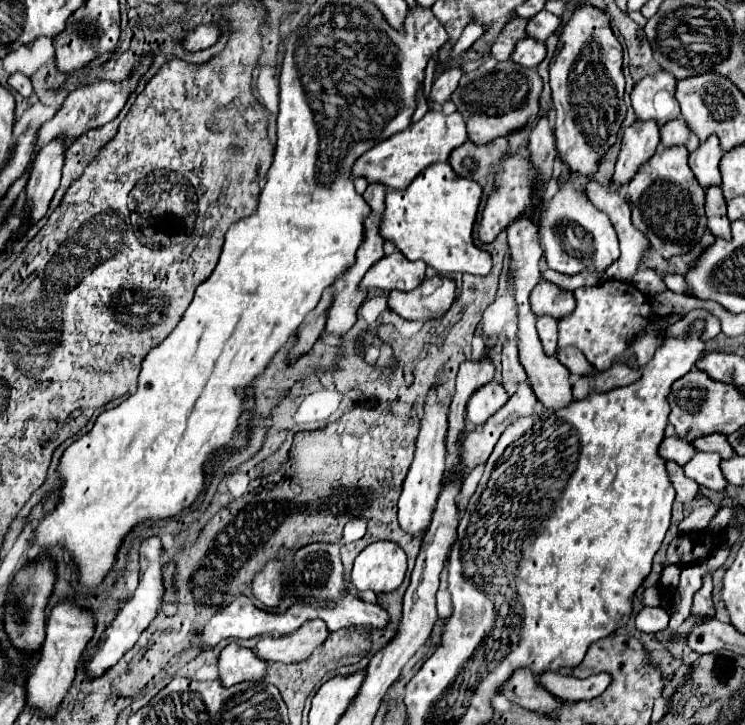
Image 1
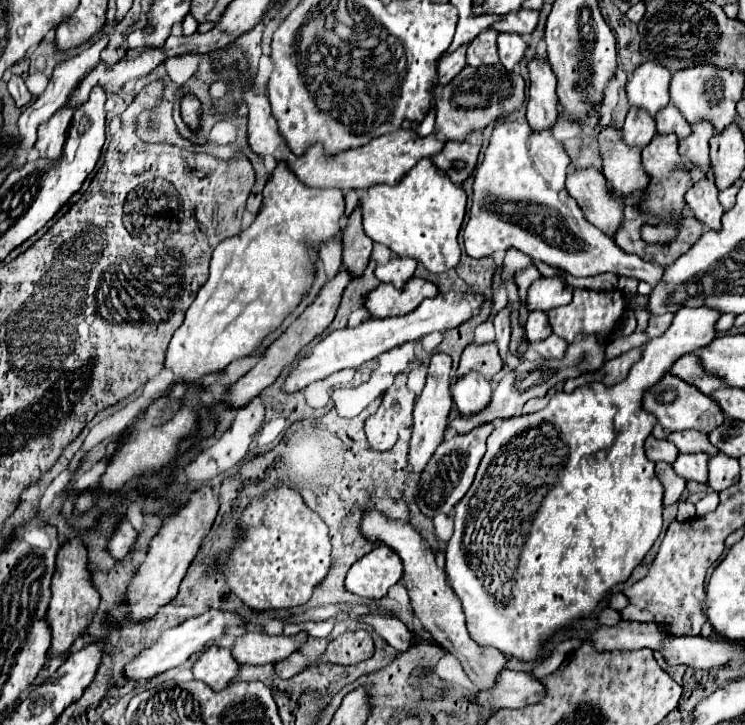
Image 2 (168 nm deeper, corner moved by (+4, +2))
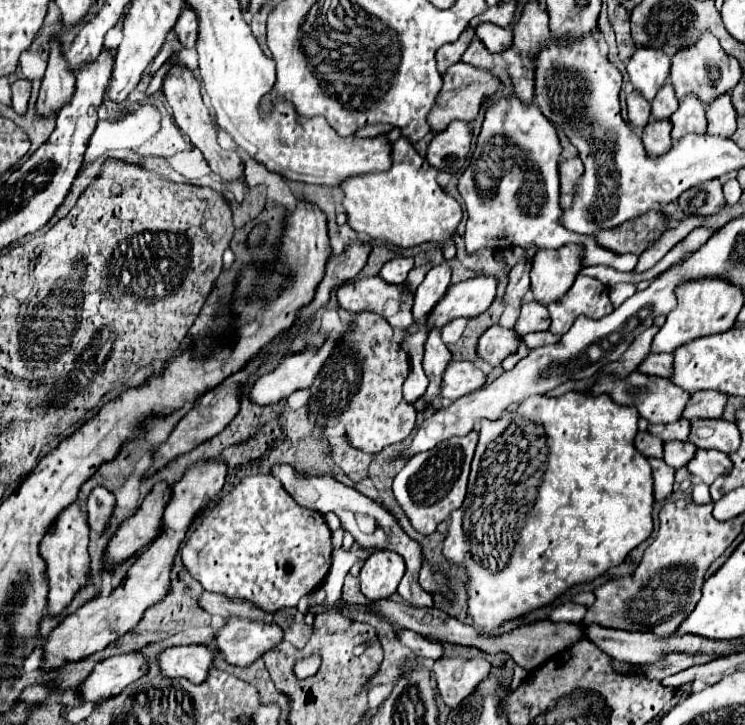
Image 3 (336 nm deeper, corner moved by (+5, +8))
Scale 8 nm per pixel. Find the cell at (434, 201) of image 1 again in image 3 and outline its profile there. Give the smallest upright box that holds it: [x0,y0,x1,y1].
[342,137,463,259]

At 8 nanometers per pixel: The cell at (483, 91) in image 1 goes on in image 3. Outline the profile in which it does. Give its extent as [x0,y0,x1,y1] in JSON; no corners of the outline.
[428,61,502,133]

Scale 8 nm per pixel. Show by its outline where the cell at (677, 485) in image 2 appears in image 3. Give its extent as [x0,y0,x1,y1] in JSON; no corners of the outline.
[648,459,674,501]

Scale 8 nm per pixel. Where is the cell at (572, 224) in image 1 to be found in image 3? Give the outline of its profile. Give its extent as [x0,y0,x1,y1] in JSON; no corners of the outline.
[458,97,638,271]

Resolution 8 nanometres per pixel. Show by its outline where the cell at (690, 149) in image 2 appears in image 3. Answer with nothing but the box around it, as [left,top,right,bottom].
[670,97,706,141]

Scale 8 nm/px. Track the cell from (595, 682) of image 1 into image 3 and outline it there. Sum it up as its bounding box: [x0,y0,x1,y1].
[432,657,492,707]

